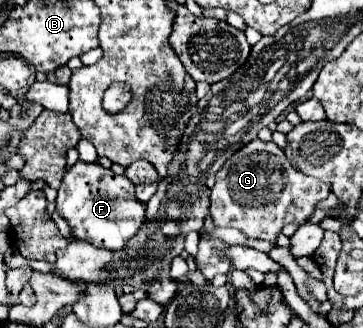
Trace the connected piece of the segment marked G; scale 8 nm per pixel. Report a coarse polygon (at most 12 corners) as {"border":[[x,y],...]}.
{"border":[[254,139],[216,171],[210,215],[276,241],[330,195]]}

